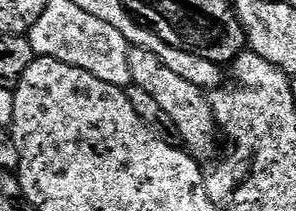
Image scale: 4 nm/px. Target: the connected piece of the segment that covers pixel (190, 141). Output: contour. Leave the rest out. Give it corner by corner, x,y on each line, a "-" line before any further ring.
138,46
130,50
130,66
132,67
133,84
144,87
144,91
148,91
148,95
152,95
152,99
156,99
160,107
164,107
171,126
175,130
178,128
183,141
181,144
185,146
191,157
206,163
214,152
215,154
219,152
219,134
216,132
214,112
210,106
207,90
196,87
196,83
188,83
188,79
180,79
180,75
176,75
176,71
166,67
155,52

